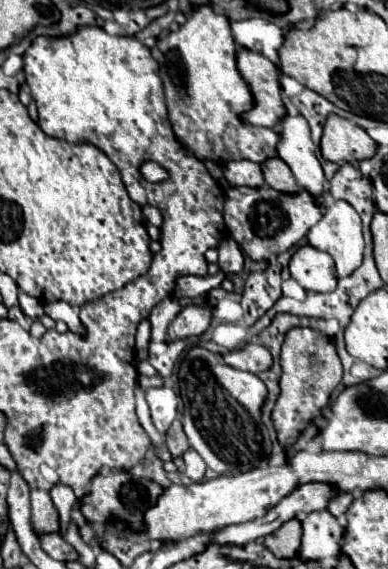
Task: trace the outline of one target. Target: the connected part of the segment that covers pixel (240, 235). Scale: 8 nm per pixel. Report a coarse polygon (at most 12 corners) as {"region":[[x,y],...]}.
{"region":[[236,188],[224,220],[260,262],[302,244],[324,216],[306,190]]}

